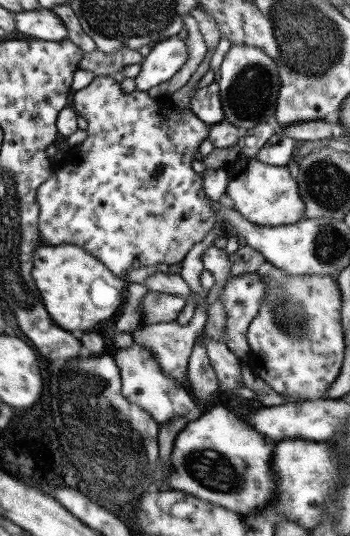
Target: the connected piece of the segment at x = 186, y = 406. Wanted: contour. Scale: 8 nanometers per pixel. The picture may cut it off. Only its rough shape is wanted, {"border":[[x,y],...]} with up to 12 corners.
{"border":[[138,345],[115,349],[122,395],[160,423],[205,414]]}

